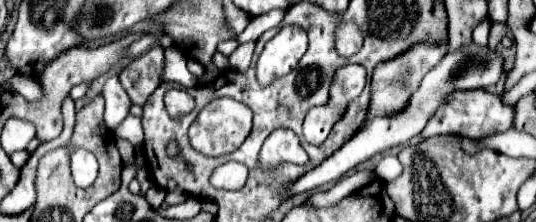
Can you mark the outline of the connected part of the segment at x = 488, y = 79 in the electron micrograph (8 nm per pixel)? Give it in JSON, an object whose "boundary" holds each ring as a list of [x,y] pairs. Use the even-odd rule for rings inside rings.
{"boundary":[[[469,42],[455,52],[447,52],[443,56],[443,60],[435,68],[431,68],[431,72],[427,72],[427,76],[423,78],[423,84],[419,86],[419,92],[415,92],[415,96],[411,96],[411,100],[407,102],[407,108],[403,108],[403,112],[397,112],[395,116],[377,116],[375,120],[371,120],[351,140],[347,140],[343,144],[343,148],[339,148],[323,164],[319,164],[305,176],[301,176],[293,184],[291,194],[299,194],[299,192],[307,192],[307,190],[315,190],[315,188],[333,184],[341,176],[345,176],[345,172],[353,170],[357,164],[373,158],[375,154],[381,154],[393,146],[409,142],[413,136],[417,136],[425,128],[431,112],[435,112],[435,108],[439,108],[439,104],[443,104],[443,96],[447,96],[447,92],[495,86],[505,74],[503,66],[505,66],[505,58],[497,50],[491,50],[489,46],[479,46],[475,42]]]}

